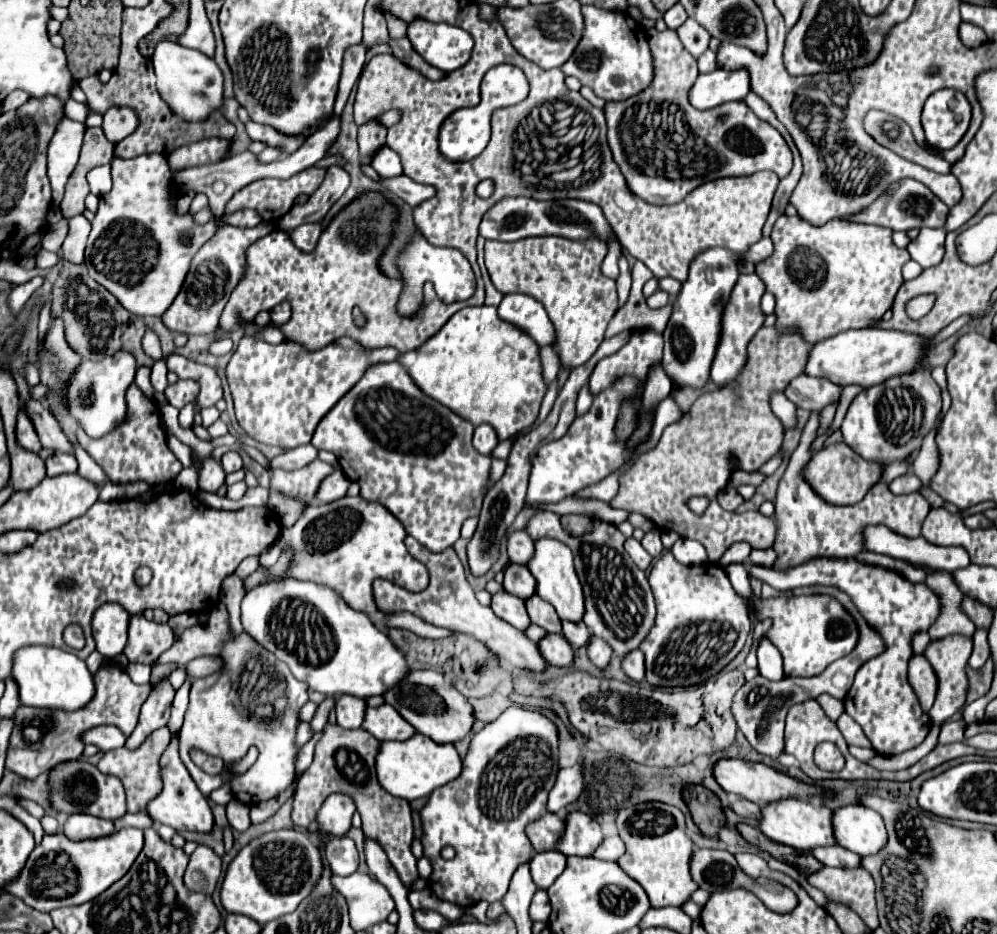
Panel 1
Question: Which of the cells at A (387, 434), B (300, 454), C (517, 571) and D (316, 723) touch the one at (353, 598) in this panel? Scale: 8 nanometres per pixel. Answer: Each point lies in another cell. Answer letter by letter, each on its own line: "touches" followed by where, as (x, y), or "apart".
A: touches (388, 510)
B: apart
C: apart
D: apart

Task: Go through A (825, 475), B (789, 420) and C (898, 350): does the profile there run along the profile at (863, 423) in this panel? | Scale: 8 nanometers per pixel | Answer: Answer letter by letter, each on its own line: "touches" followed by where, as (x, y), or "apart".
A: touches (861, 455)
B: apart
C: touches (896, 375)

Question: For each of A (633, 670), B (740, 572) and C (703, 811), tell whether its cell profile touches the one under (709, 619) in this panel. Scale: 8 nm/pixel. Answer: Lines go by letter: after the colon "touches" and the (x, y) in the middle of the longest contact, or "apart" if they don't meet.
A: touches (644, 663)
B: touches (736, 591)
C: apart

